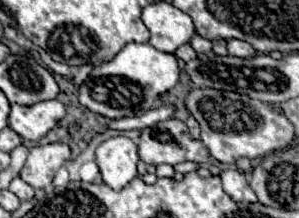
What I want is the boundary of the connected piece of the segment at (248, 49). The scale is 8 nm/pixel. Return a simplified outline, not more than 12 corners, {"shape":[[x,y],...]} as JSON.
{"shape":[[229,39],[229,55],[249,57],[257,55],[249,43]]}

